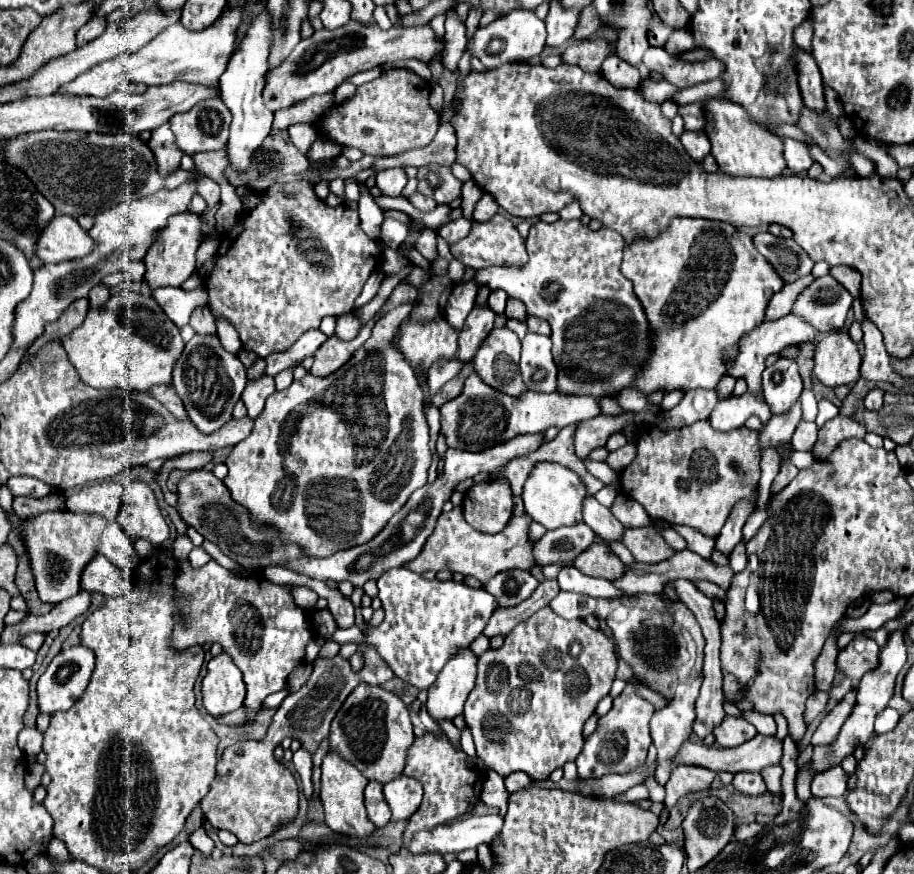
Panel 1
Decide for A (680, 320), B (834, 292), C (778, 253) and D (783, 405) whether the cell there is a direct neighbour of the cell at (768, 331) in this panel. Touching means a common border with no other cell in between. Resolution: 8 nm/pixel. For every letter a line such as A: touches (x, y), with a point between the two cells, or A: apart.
A: touches (737, 345)
B: touches (805, 322)
C: apart
D: touches (761, 378)

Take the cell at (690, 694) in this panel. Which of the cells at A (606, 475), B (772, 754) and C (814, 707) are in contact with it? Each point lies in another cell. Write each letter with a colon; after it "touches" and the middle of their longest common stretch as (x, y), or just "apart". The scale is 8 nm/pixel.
A: apart
B: touches (678, 752)
C: apart

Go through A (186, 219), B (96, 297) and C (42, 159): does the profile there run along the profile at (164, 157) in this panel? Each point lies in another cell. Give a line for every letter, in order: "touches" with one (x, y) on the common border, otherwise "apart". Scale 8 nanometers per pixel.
A: apart
B: apart
C: touches (156, 164)

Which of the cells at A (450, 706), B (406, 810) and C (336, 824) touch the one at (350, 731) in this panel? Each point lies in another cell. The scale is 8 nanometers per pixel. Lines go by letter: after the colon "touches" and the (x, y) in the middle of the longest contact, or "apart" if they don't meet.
A: apart
B: touches (392, 779)
C: touches (350, 763)

